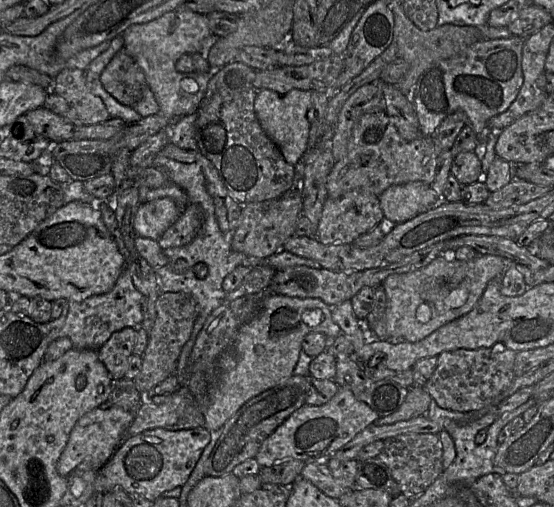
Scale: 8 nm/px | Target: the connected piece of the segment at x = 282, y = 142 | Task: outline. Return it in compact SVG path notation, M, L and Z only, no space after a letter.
M263 89L256 93L254 112L260 126L267 136L276 144L285 161L296 165L306 150L310 123L307 111L311 106L311 91L293 89L285 94Z

